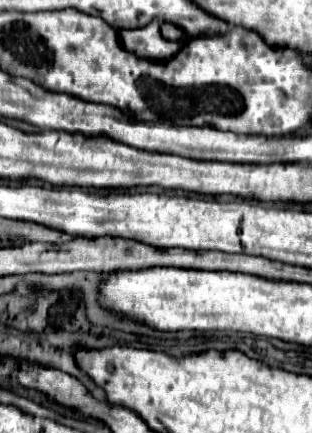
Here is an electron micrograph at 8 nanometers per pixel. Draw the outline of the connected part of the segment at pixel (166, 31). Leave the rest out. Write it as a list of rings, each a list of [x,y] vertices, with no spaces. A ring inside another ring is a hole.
[[[163,23],[161,25],[161,35],[165,39],[171,39],[171,41],[179,41],[179,43],[185,41],[185,35],[181,35],[181,31],[177,31],[177,27],[173,27],[171,23]]]

